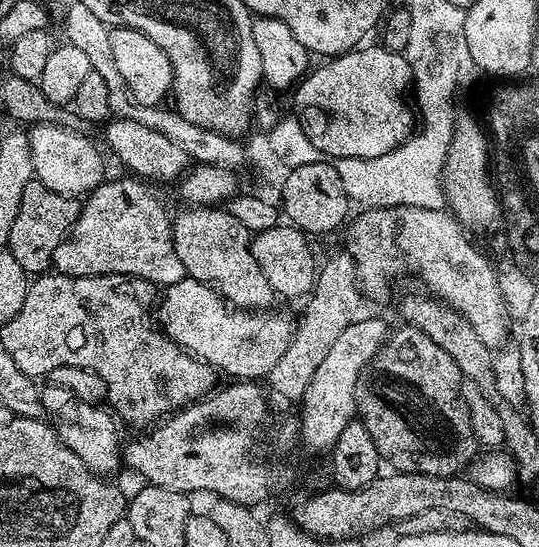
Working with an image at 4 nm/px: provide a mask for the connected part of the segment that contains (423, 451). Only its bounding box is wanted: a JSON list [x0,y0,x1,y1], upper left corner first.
[355,324,480,478]

